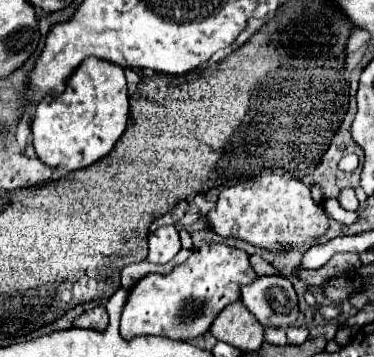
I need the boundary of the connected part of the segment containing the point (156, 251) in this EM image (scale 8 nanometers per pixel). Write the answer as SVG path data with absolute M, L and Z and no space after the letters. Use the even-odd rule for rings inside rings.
M161 226L153 234L149 234L149 254L147 254L149 262L165 264L179 250L181 250L181 242L175 226Z

